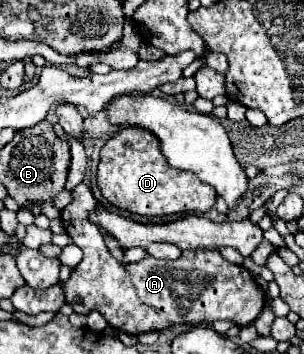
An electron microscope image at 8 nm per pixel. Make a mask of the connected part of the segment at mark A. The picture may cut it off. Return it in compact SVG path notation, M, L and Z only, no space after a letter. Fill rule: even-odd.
M79 183L73 189L73 201L61 211L65 231L83 251L81 263L73 269L69 281L63 283L65 299L75 313L87 315L99 309L111 327L129 335L141 335L153 329L163 331L173 325L213 323L217 319L231 319L243 327L257 319L265 305L265 295L243 265L229 263L217 251L189 253L175 261L145 257L133 265L121 265L107 251L97 225L89 225L87 215L95 205L97 201L91 189Z

